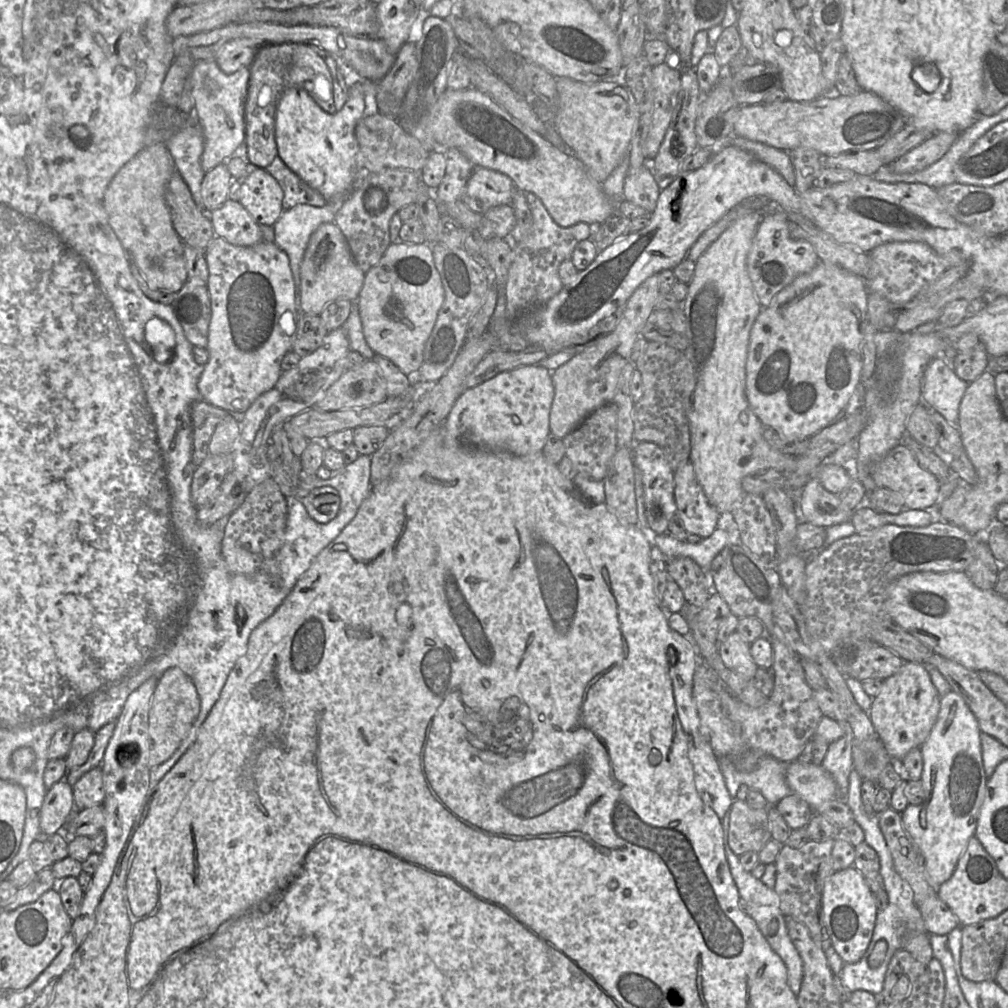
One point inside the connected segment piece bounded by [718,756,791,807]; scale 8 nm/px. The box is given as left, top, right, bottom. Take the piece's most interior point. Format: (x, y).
(768, 777)

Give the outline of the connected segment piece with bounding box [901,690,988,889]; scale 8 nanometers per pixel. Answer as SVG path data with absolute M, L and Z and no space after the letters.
M951 690L941 697L936 723L928 738L920 746L923 757L923 770L920 780L925 799L919 805L909 804L901 812L901 818L905 830L916 844L924 860L925 877L934 889L952 876L968 840L975 834L988 779L983 766L980 733L978 721L963 697Z

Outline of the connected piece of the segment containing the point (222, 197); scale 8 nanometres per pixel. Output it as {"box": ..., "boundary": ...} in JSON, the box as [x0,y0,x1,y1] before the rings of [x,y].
{"box":[201,163,234,212],"boundary":[[[225,163],[205,172],[201,184],[202,208],[211,212],[228,200],[230,184],[234,178]]]}

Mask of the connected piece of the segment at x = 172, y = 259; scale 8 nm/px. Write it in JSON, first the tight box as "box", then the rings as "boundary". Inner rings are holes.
{"box":[103,142,189,293],"boundary":[[[166,142],[143,148],[130,159],[107,186],[103,206],[109,223],[150,287],[177,293],[189,279],[184,258],[184,242],[176,233],[166,202],[167,183],[175,172]]]}

